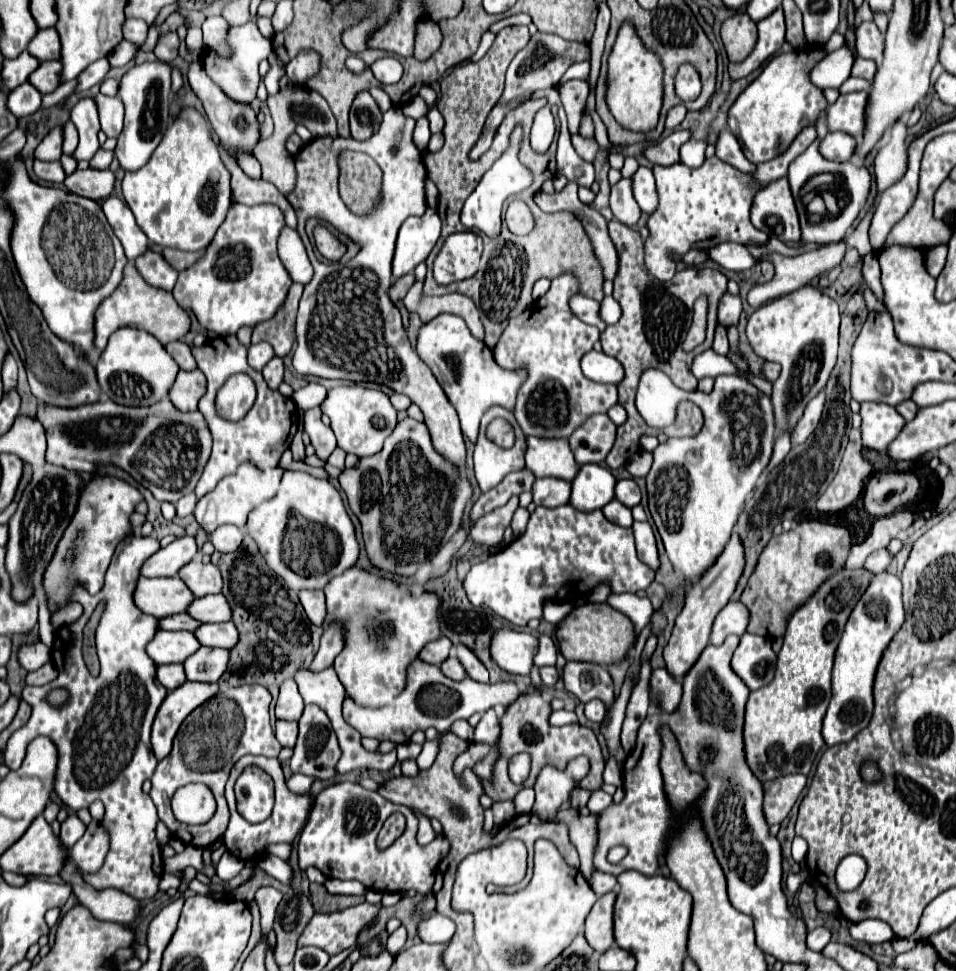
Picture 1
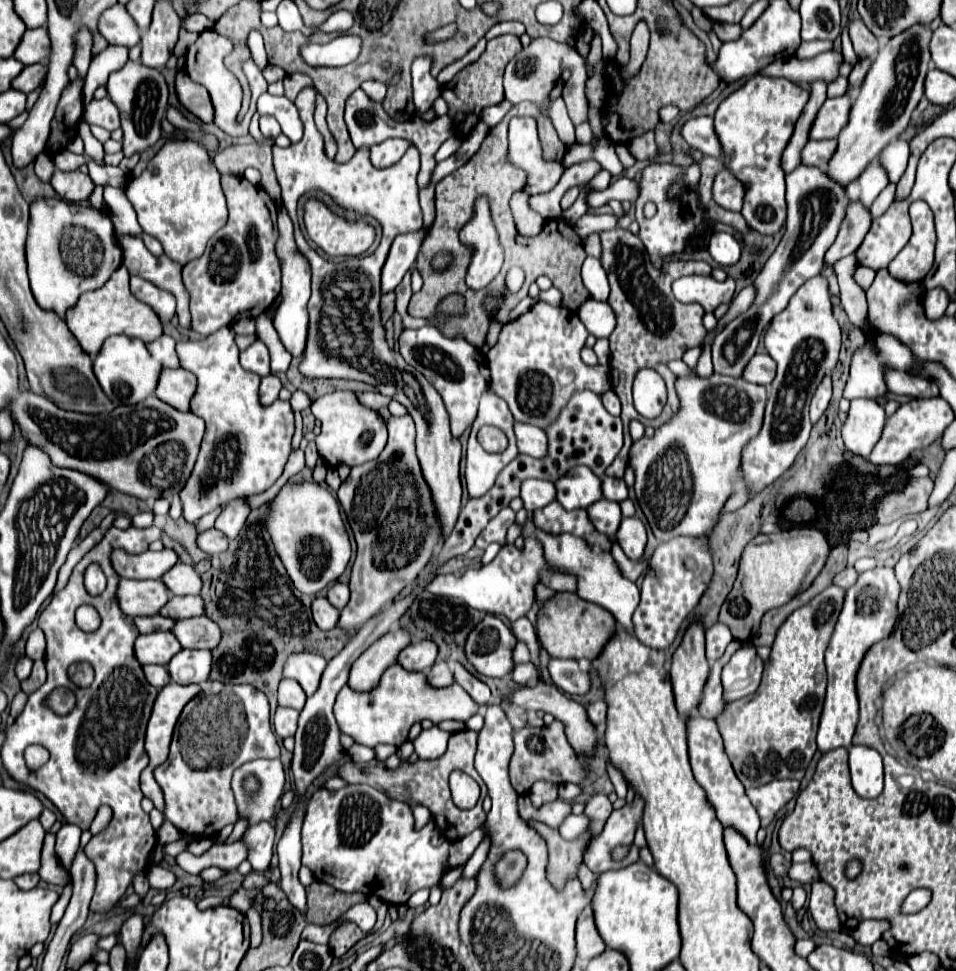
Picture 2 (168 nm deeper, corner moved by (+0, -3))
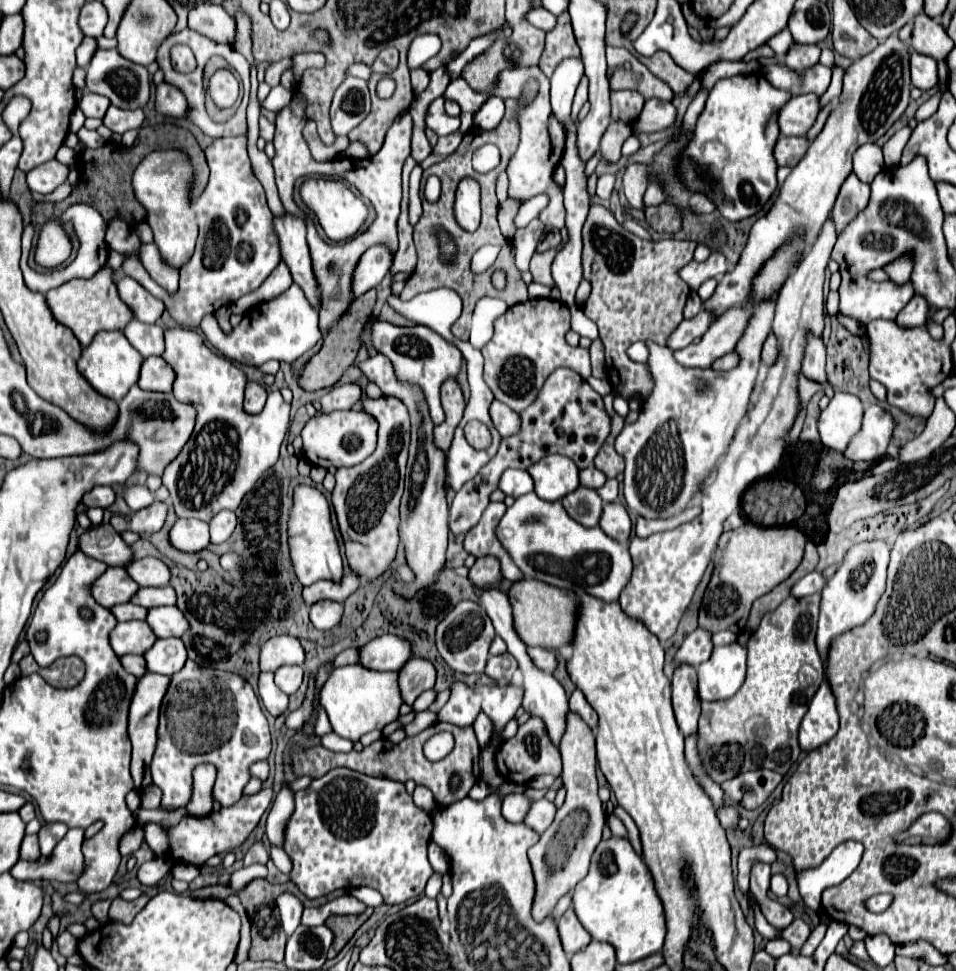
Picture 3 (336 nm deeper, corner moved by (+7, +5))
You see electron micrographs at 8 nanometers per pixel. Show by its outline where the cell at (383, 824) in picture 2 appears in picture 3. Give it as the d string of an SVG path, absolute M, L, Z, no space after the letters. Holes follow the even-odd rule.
M344 767L332 769L314 779L306 789L294 793L294 813L284 829L282 847L292 859L288 877L308 899L328 895L334 889L354 889L362 885L380 891L388 905L418 899L424 895L426 881L432 877L432 867L428 863L432 827L432 817L414 805L404 783L386 777L370 777Z

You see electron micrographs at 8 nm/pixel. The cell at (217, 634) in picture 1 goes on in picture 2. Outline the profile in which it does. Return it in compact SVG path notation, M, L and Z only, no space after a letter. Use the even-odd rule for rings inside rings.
M205 615L177 621L173 633L185 649L215 649L221 639L219 625Z

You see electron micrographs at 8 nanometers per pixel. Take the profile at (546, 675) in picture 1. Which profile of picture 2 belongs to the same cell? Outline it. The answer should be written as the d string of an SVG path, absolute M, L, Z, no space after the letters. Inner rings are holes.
M521 663L521 665L515 665L513 673L511 673L513 681L519 683L519 685L529 685L529 687L535 687L541 683L541 675L537 671L537 667L533 663Z

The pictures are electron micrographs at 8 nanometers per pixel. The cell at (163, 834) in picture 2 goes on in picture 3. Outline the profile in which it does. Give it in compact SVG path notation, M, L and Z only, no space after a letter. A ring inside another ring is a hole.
M144 673L136 681L136 693L132 695L132 703L130 703L130 711L128 711L128 735L132 741L132 779L136 791L142 791L144 787L152 785L152 777L150 777L150 773L146 773L146 769L148 769L150 759L154 755L160 703L162 703L166 689L168 689L168 683L170 683L170 677L158 675L158 673Z

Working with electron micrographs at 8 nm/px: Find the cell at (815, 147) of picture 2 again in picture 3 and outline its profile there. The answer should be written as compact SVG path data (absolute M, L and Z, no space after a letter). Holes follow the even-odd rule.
M780 137L774 147L774 159L778 167L796 167L804 157L806 139L804 137Z

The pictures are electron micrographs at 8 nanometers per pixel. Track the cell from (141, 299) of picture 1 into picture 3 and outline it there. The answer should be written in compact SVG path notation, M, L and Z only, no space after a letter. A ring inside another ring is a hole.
M104 267L92 279L70 279L68 283L62 283L62 287L56 287L46 293L46 303L48 309L52 311L52 317L56 317L58 323L72 329L82 347L90 345L98 331L122 331L126 323L132 319L132 311L118 297L116 285L112 283L110 277L112 267Z

